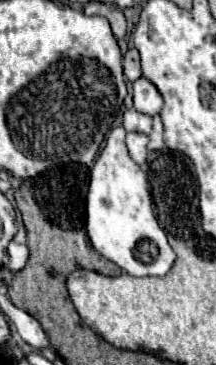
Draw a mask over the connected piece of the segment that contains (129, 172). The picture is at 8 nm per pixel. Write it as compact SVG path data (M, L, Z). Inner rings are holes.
M123 127L109 131L105 149L91 167L87 189L87 235L97 253L135 277L165 275L175 263L175 251L153 215L145 171L133 163L127 153Z

